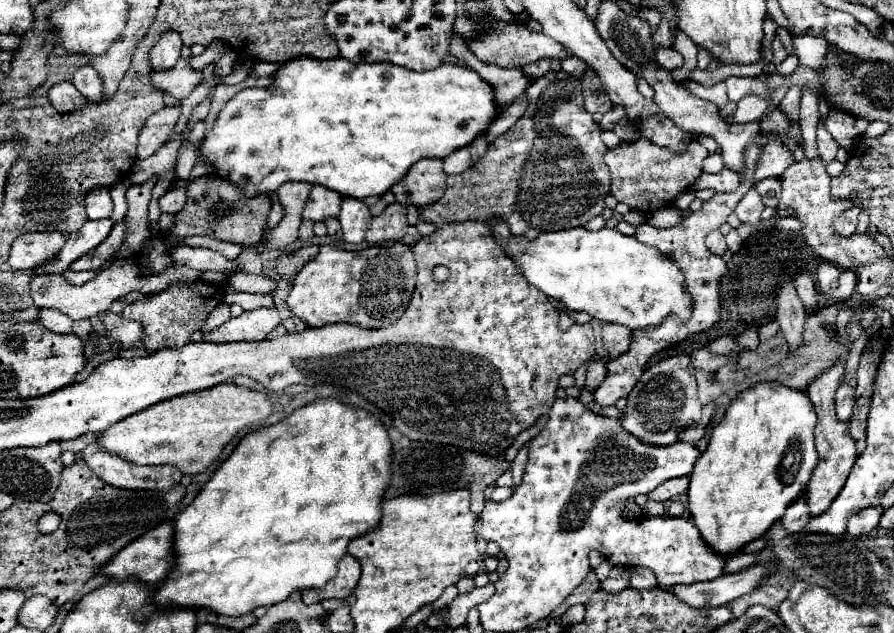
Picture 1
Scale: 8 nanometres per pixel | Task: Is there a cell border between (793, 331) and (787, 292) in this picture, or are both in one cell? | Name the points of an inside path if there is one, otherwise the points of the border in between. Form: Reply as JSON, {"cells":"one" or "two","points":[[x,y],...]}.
{"cells":"one","points":[[788,328]]}

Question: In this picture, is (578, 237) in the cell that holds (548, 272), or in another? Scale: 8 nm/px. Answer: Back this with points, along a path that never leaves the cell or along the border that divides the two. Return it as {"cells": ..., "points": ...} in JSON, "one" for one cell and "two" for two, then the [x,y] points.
{"cells":"one","points":[[566,249]]}

